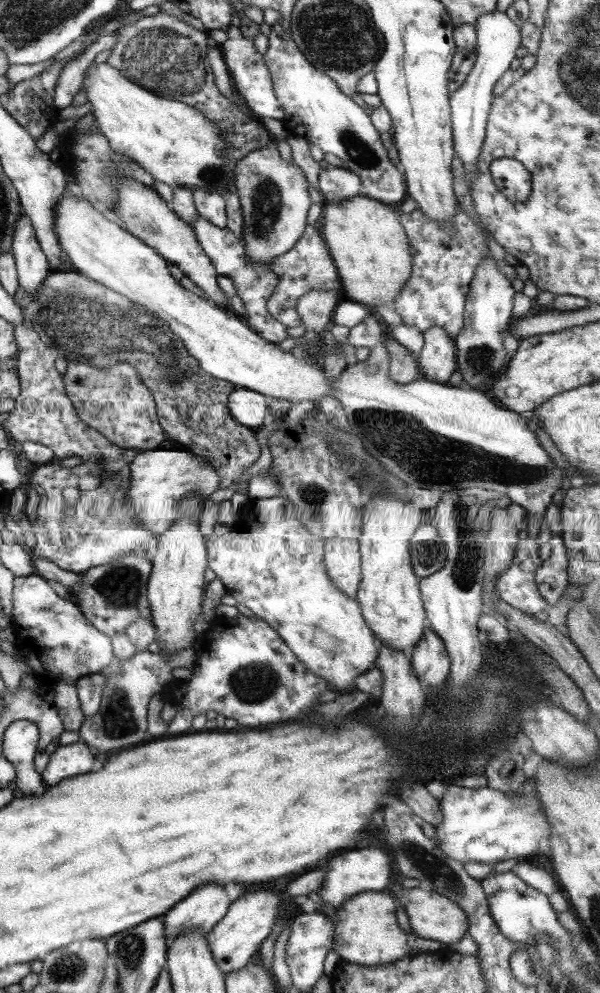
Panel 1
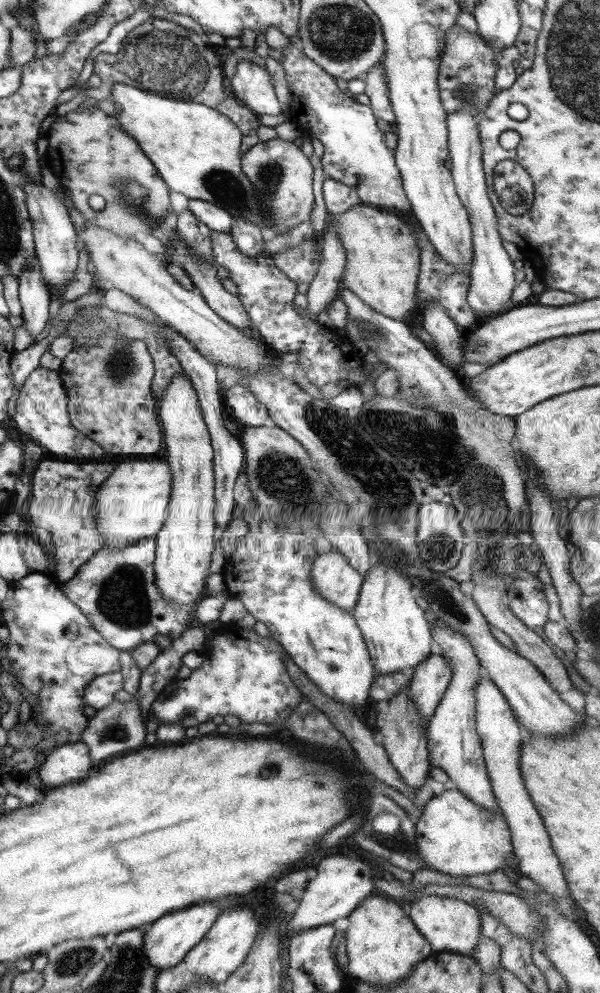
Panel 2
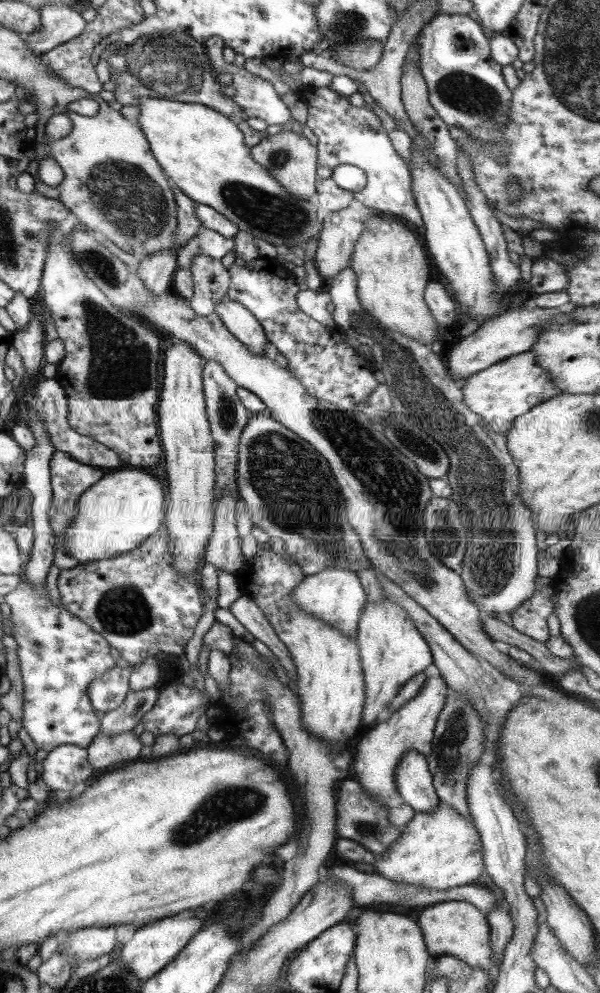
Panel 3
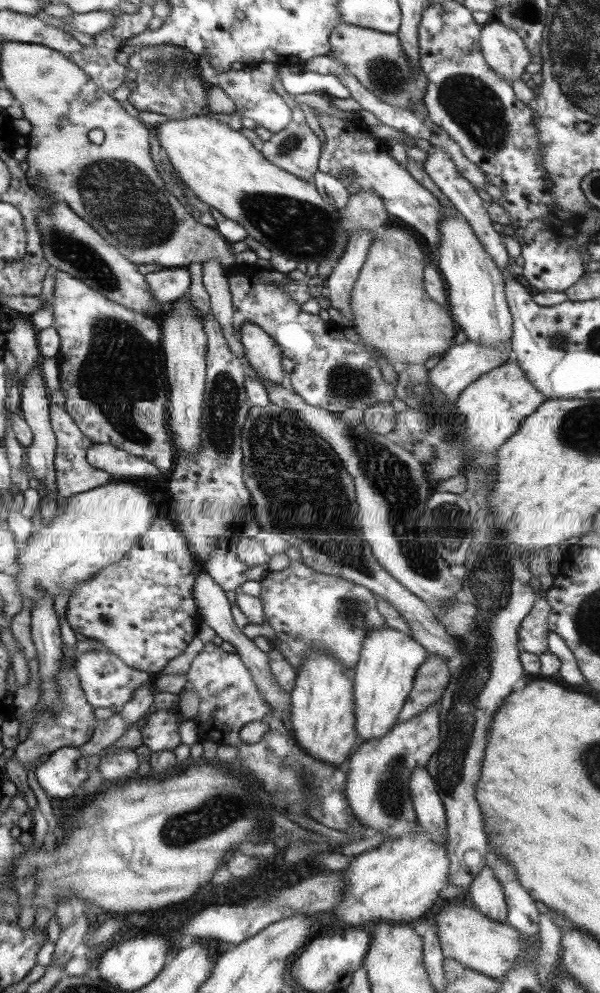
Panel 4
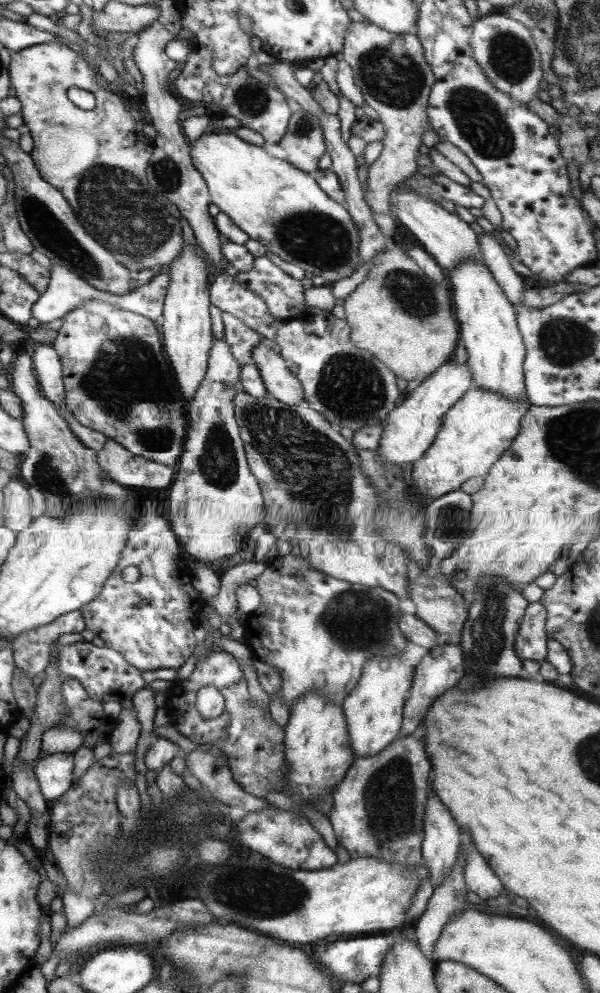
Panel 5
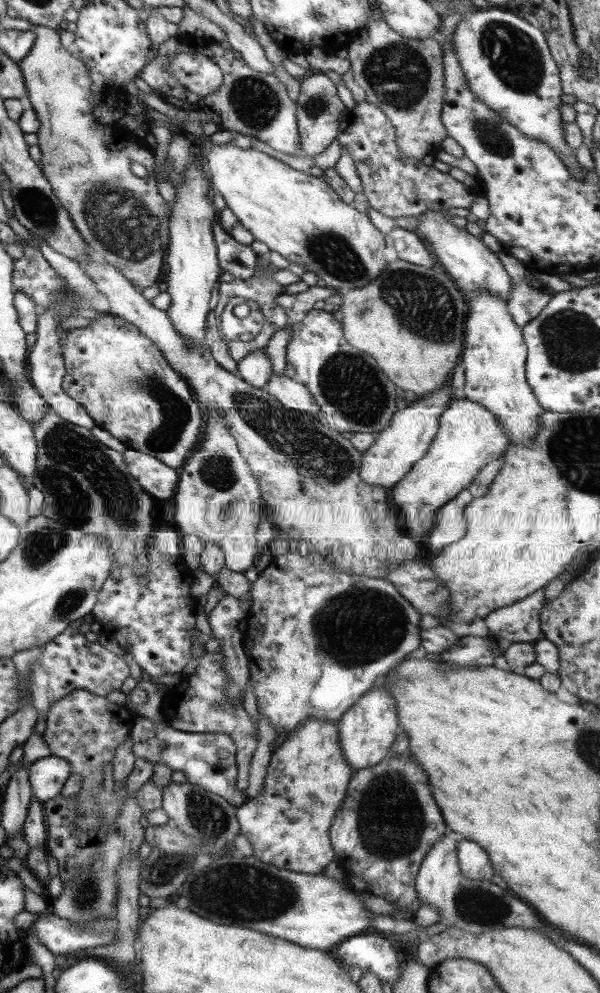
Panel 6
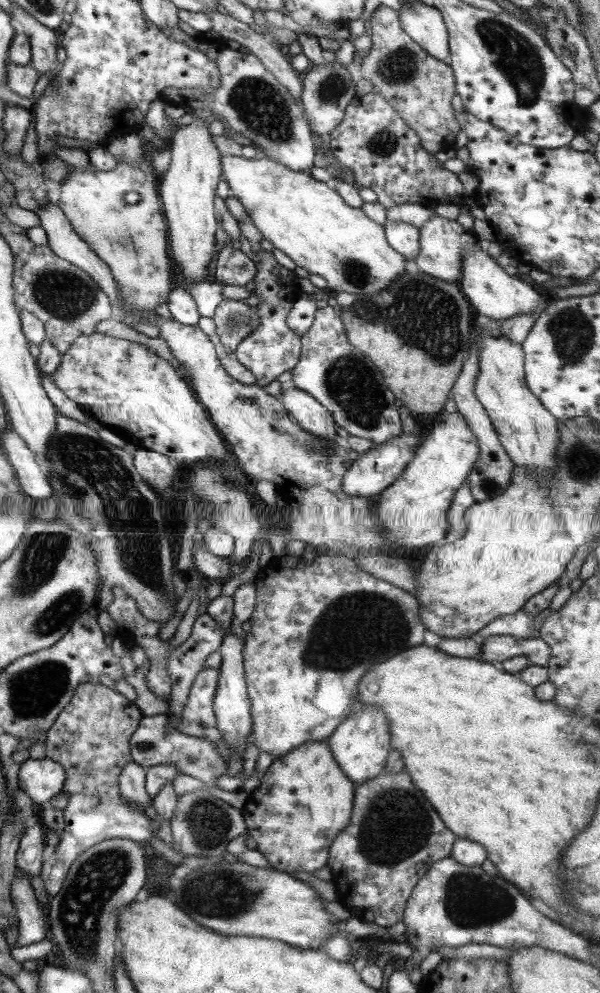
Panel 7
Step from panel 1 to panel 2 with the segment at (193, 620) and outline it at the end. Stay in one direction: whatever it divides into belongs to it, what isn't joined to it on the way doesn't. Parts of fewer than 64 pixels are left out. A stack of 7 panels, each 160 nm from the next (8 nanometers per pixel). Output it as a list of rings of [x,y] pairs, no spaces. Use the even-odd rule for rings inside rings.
[[[177,374],[163,396],[158,410],[166,444],[166,460],[172,471],[167,519],[156,538],[155,583],[160,595],[172,605],[196,606],[205,596],[215,550],[215,474],[213,446],[191,380]]]

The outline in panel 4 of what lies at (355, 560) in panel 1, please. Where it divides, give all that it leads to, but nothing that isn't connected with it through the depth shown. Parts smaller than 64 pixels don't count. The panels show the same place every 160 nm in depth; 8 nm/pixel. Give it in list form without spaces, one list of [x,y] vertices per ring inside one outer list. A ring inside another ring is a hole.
[[[291,562],[282,571],[268,571],[261,581],[261,602],[265,621],[274,628],[282,655],[296,670],[300,671],[308,649],[324,649],[330,652],[346,670],[353,671],[366,635],[385,624],[377,609],[377,596],[360,584],[342,577],[316,572],[303,563]]]

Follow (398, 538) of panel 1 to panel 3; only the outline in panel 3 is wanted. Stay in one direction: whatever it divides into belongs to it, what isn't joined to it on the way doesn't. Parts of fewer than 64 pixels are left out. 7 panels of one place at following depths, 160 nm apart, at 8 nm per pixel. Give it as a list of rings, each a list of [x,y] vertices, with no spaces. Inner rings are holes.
[[[388,597],[376,604],[367,602],[363,606],[355,634],[362,662],[366,700],[362,715],[362,724],[373,728],[378,715],[389,706],[391,698],[400,690],[403,682],[415,674],[424,672],[433,663],[430,645],[420,634],[410,615]]]

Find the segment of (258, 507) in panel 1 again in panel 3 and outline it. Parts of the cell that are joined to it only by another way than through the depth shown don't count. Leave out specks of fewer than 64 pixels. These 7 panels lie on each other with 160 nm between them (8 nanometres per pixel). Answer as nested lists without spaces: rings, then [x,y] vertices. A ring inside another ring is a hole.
[[[272,549],[259,550],[258,553],[242,566],[235,574],[237,583],[243,590],[243,596],[250,598],[258,605],[272,625],[278,638],[284,642],[292,656],[292,662],[298,673],[297,684],[294,686],[295,694],[301,698],[302,722],[308,732],[314,733],[325,743],[346,741],[352,743],[356,740],[356,732],[361,726],[361,720],[366,700],[366,685],[362,662],[360,662],[359,646],[355,637],[345,635],[341,630],[330,626],[322,619],[307,613],[302,607],[294,604],[292,593],[305,578],[304,571],[295,562],[283,560],[282,556],[275,554]]]

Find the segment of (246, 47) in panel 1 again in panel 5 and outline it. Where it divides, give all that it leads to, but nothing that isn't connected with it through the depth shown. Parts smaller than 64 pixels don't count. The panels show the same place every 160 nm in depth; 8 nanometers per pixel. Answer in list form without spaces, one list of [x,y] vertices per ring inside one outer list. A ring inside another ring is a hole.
[[[193,48],[184,68],[173,78],[174,91],[185,102],[211,102],[220,104],[228,117],[239,120],[240,127],[252,129],[265,138],[266,142],[277,144],[286,133],[292,112],[286,103],[287,98],[280,90],[266,86],[252,78],[246,67],[241,67],[231,76],[219,76],[212,69],[212,58],[206,48]]]

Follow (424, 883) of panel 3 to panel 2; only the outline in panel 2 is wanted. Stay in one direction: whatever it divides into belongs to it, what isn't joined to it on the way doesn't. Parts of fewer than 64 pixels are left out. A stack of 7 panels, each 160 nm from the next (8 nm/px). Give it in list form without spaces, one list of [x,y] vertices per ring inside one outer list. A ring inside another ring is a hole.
[[[450,785],[443,793],[433,796],[422,808],[422,816],[415,820],[417,854],[425,862],[425,868],[450,876],[477,876],[504,869],[515,854],[505,817],[489,813],[466,797]]]

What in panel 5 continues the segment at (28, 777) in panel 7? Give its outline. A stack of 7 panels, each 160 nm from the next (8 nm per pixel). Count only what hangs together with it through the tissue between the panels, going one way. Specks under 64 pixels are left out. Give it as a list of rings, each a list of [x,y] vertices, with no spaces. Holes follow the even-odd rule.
[[[61,752],[42,756],[35,766],[35,775],[47,802],[56,801],[72,788],[75,781],[74,769],[73,753]]]

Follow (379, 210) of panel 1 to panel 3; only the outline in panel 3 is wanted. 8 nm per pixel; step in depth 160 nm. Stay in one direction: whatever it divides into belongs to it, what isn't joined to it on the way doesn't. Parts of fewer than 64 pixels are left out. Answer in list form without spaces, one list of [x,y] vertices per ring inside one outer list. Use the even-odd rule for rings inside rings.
[[[376,212],[376,215],[372,215],[363,222],[363,228],[359,234],[358,240],[355,242],[355,247],[351,256],[351,267],[354,271],[356,278],[356,286],[358,291],[358,298],[362,303],[362,306],[379,322],[380,325],[394,332],[400,332],[411,339],[418,339],[422,344],[431,345],[439,334],[440,325],[436,325],[436,321],[432,318],[432,313],[424,300],[425,288],[430,279],[430,268],[428,268],[428,258],[426,257],[426,250],[424,246],[418,241],[418,238],[414,235],[412,230],[408,229],[406,225],[398,223],[398,221],[384,220],[381,214]]]

